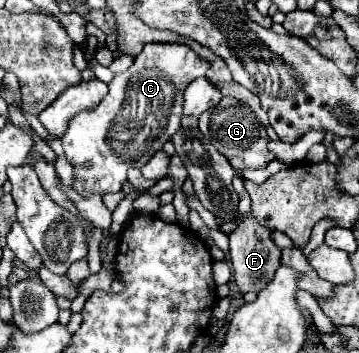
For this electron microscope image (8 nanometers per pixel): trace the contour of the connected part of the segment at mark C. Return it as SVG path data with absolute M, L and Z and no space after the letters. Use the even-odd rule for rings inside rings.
M152 43L142 49L142 53L134 59L132 67L124 73L114 75L114 79L108 83L108 95L100 101L96 111L80 113L72 123L68 125L66 133L62 135L64 155L72 163L76 171L74 189L80 195L92 195L92 193L118 193L126 173L130 167L142 167L156 151L162 149L166 141L172 139L176 131L180 131L180 119L182 119L183 100L180 100L186 86L190 81L205 76L208 63L204 59L196 57L196 53L190 47L178 45L178 43Z

